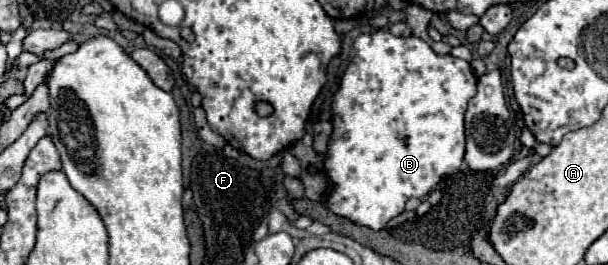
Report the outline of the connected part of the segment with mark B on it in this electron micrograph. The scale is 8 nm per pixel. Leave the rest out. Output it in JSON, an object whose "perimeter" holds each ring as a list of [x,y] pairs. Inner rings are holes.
{"perimeter":[[[378,30],[374,34],[360,34],[352,46],[352,62],[340,80],[338,92],[332,98],[334,138],[344,138],[344,140],[330,140],[328,152],[326,152],[324,168],[326,168],[330,182],[332,182],[332,194],[328,198],[328,208],[334,214],[352,220],[354,224],[368,226],[372,230],[382,230],[390,218],[404,212],[404,204],[408,198],[428,196],[446,174],[456,174],[464,162],[464,114],[466,114],[466,104],[474,94],[476,94],[476,76],[466,60],[454,58],[452,54],[444,54],[444,56],[436,54],[424,40],[420,40],[416,36],[402,38],[402,36],[390,34],[388,30]]]}

